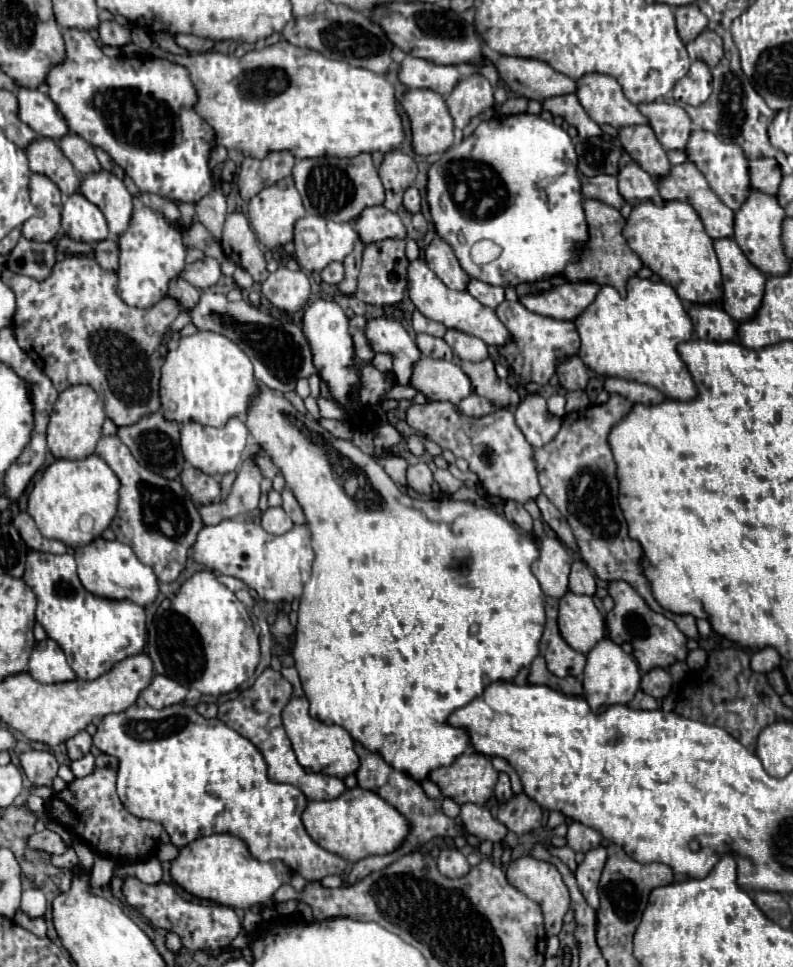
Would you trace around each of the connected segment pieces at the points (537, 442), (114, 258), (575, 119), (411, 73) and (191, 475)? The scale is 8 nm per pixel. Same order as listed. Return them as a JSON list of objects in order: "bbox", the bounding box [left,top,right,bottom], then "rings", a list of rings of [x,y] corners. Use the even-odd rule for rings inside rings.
[{"bbox":[514,393,562,449],"rings":[[[540,393],[526,395],[514,409],[514,415],[518,427],[534,449],[550,443],[550,439],[554,439],[562,427],[562,417],[556,417],[548,411],[546,399]]]},{"bbox":[94,239,118,271],"rings":[[[104,239],[94,245],[94,257],[106,271],[118,269],[118,241],[116,239]]]},{"bbox":[544,93,602,139],"rings":[[[574,93],[546,99],[544,109],[556,117],[562,117],[568,125],[574,125],[582,139],[584,137],[598,137],[602,133],[600,125],[588,117],[588,113],[584,111],[584,107],[580,105],[580,101]]]},{"bbox":[400,55,460,95],"rings":[[[408,55],[400,67],[400,81],[408,87],[432,89],[440,95],[448,95],[460,81],[460,73],[456,67],[434,65],[426,59],[416,59]]]},{"bbox":[180,465,220,505],"rings":[[[188,465],[182,471],[180,481],[186,487],[186,491],[192,495],[192,501],[196,505],[208,505],[208,503],[212,503],[212,501],[216,501],[220,497],[218,481],[214,477],[198,471],[196,467]]]}]

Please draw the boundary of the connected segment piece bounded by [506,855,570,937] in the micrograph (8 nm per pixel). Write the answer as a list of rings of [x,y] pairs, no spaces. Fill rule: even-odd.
[[[526,855],[526,857],[520,857],[520,859],[516,859],[516,861],[512,861],[508,865],[506,877],[508,877],[508,883],[512,887],[516,887],[518,891],[522,891],[526,897],[534,899],[540,905],[542,915],[544,915],[546,935],[548,937],[558,935],[560,929],[562,929],[562,919],[564,919],[566,911],[570,909],[570,897],[568,897],[568,889],[562,883],[562,877],[556,871],[556,867],[550,865],[550,863],[546,863],[546,861],[538,861],[538,859],[532,859],[532,857]]]

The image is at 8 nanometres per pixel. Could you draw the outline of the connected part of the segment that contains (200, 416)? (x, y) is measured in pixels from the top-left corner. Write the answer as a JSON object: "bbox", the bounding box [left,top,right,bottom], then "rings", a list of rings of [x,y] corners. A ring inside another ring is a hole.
{"bbox":[160,331,258,427],"rings":[[[198,331],[182,337],[174,351],[168,351],[162,365],[160,401],[162,415],[176,423],[196,421],[210,427],[224,427],[230,417],[244,415],[258,395],[258,381],[250,357],[230,339],[214,331]]]}

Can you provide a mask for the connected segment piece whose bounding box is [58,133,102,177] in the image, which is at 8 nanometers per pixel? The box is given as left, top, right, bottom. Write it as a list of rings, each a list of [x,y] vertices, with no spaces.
[[[68,133],[66,137],[60,139],[58,145],[60,145],[62,153],[72,161],[72,165],[78,171],[80,177],[86,177],[86,175],[96,173],[96,171],[102,169],[100,163],[98,163],[98,159],[96,159],[96,155],[94,155],[92,145],[86,143],[80,135]]]

